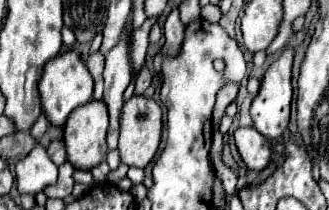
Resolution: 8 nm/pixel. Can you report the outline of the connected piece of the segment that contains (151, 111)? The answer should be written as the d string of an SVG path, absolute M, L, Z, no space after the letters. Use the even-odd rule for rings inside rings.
M134 95L120 115L120 157L128 167L146 167L162 139L162 109L146 95Z

